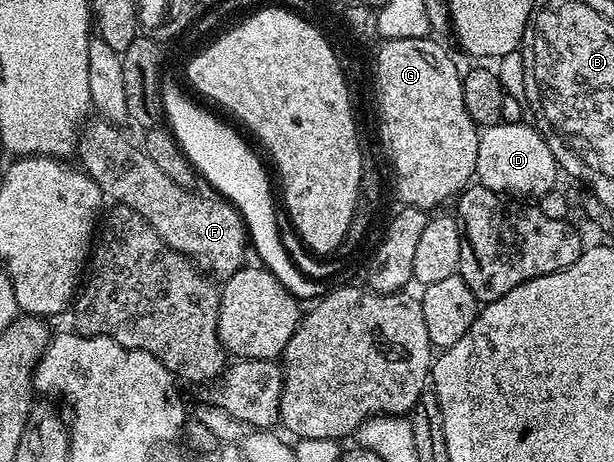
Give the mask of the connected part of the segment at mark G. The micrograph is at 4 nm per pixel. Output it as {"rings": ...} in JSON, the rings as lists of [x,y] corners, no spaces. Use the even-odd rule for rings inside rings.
{"rings":[[[402,37],[401,39],[386,39],[379,45],[380,52],[376,55],[376,103],[380,107],[380,143],[384,146],[386,154],[392,158],[392,171],[396,174],[396,191],[400,194],[400,203],[409,207],[421,207],[423,209],[436,209],[439,203],[444,203],[448,198],[459,196],[465,187],[473,182],[476,174],[475,162],[478,159],[478,145],[481,132],[476,122],[466,113],[466,101],[462,101],[462,78],[461,68],[456,68],[454,60],[448,56],[448,51],[435,38],[425,37]]]}

